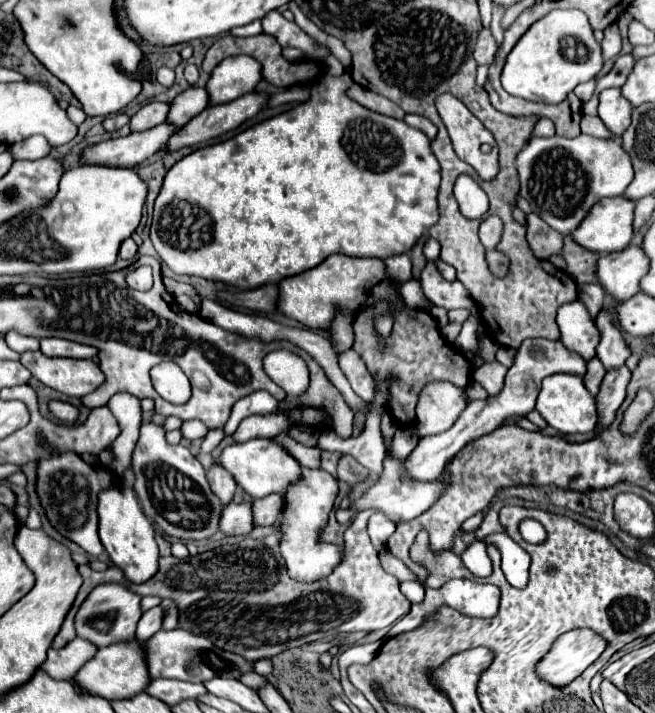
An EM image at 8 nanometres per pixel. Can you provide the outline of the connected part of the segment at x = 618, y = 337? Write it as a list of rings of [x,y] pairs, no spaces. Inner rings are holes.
[[[605,310],[599,312],[595,324],[597,324],[599,334],[601,334],[601,340],[597,344],[597,358],[601,360],[605,370],[623,366],[631,352],[623,340],[621,330],[611,324],[611,316]]]

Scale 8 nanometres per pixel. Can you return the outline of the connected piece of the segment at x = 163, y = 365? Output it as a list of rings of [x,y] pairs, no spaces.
[[[163,361],[150,371],[153,387],[163,399],[183,404],[191,396],[191,384],[181,368],[172,361]]]

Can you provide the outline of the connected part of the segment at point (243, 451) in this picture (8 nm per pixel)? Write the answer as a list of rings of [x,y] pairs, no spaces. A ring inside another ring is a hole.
[[[253,438],[243,444],[231,444],[223,448],[223,452],[217,458],[217,464],[223,464],[223,468],[227,468],[231,476],[235,476],[235,484],[239,484],[239,488],[251,498],[263,498],[273,492],[283,492],[283,488],[295,482],[301,474],[301,466],[297,464],[297,460],[289,456],[271,438]]]

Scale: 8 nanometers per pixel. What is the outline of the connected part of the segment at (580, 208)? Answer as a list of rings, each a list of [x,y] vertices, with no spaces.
[[[585,134],[577,138],[531,138],[515,162],[521,196],[537,216],[563,234],[573,232],[595,202],[603,196],[621,196],[633,180],[631,160],[621,148],[621,140],[615,138],[599,140]]]

